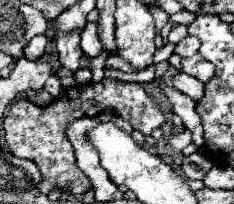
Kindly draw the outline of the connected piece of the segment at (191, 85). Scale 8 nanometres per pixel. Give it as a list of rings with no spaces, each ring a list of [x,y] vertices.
[[[180,72],[174,77],[173,85],[196,102],[200,100],[204,94],[205,84],[184,72]]]

